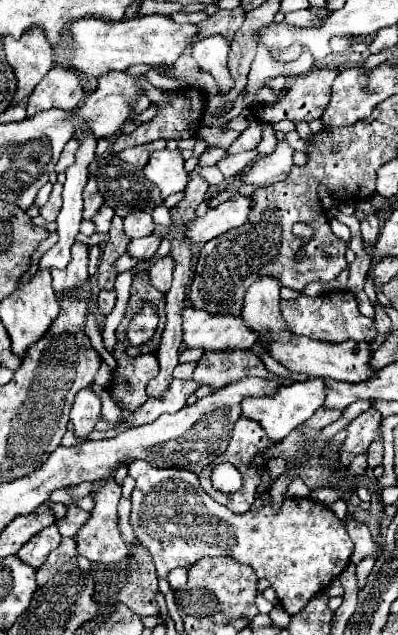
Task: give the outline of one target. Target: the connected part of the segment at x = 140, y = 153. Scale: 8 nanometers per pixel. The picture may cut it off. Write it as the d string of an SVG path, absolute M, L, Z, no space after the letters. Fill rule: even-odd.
M158 139L158 141L152 141L152 143L146 143L146 145L140 145L140 147L132 147L132 149L124 149L118 153L118 157L124 161L124 163L130 163L134 167L140 167L144 169L152 151L156 149L164 149L166 147L166 141Z

